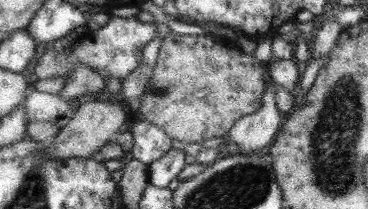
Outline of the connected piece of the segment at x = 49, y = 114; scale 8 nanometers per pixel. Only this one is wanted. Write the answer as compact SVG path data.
M40 91L30 92L27 101L24 102L26 125L34 120L60 123L60 119L70 119L72 117L74 106L58 94Z

